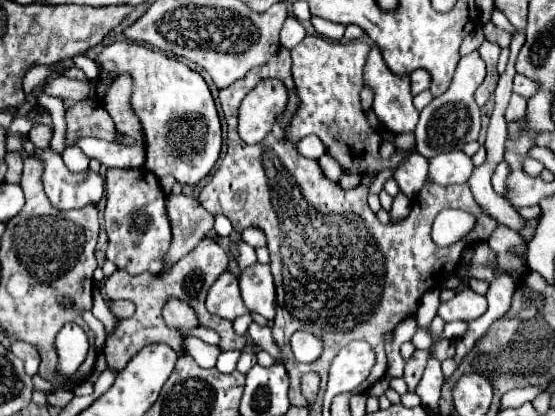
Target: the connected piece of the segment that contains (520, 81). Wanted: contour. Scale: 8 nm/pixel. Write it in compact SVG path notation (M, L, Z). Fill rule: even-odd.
M516 74L516 76L514 76L514 88L512 88L512 90L518 92L520 96L524 96L524 98L530 98L532 94L536 94L538 82L532 80L532 78L526 78L526 76L522 76L522 74Z

